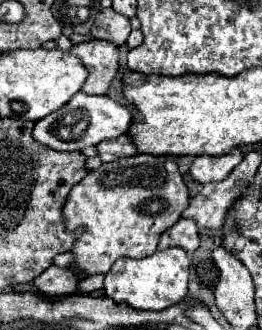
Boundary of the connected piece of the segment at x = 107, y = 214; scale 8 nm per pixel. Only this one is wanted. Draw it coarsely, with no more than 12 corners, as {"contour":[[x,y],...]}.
{"contour":[[169,157],[89,171],[63,207],[75,267],[147,257],[189,205]]}

